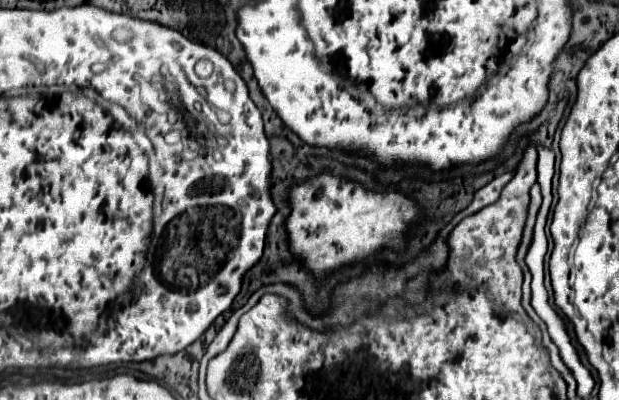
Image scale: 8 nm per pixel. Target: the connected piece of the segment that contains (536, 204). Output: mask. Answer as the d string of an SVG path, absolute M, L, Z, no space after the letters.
M535 183L533 189L531 189L531 213L529 213L529 219L527 219L527 231L533 229L533 223L535 223L535 219L537 219L539 207L541 207L541 201L543 201L543 197L541 197L541 187L539 187L539 183Z

